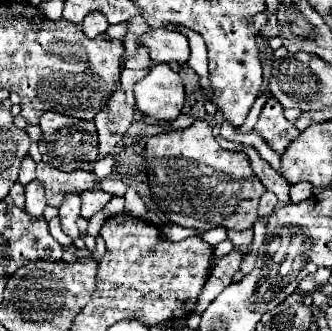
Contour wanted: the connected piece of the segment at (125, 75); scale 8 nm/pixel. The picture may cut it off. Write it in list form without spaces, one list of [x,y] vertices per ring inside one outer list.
[[[123,69],[121,71],[121,87],[123,87],[123,91],[125,91],[125,95],[127,95],[127,103],[131,105],[131,107],[135,107],[135,97],[133,97],[133,85],[139,81],[139,79],[143,79],[145,75],[149,73],[149,69],[143,69],[143,71],[133,71],[133,69]]]

